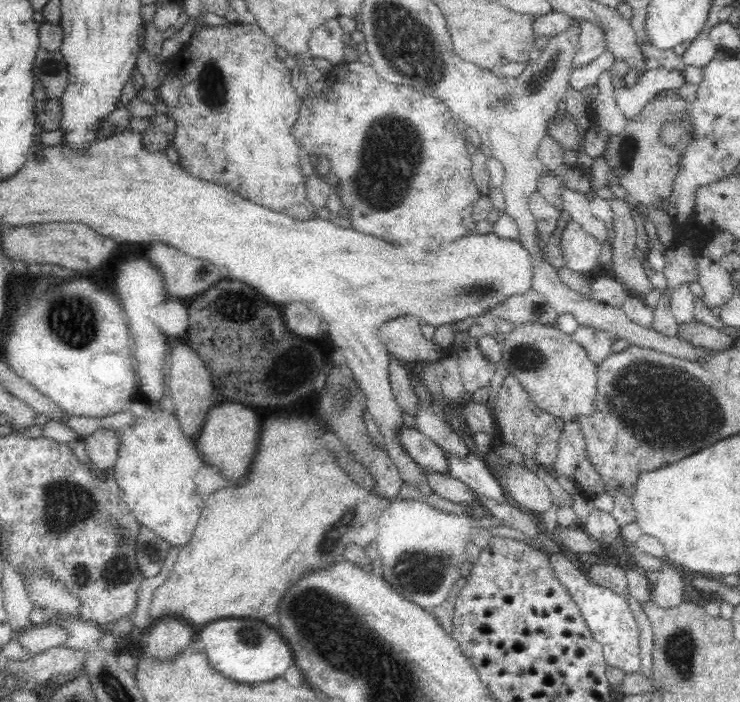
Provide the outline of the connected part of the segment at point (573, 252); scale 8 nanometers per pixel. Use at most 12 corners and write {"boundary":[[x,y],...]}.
{"boundary":[[570,220],[561,232],[566,267],[589,275],[602,245]]}

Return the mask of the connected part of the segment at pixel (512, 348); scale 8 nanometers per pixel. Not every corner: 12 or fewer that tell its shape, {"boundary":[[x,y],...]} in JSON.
{"boundary":[[516,324],[501,364],[537,408],[576,421],[597,365],[554,324]]}

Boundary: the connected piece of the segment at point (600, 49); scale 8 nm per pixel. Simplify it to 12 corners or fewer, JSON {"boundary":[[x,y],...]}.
{"boundary":[[588,21],[580,23],[580,48],[573,69],[606,52],[605,34]]}

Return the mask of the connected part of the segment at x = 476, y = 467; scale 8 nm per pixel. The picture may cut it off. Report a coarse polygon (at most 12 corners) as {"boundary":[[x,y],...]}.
{"boundary":[[447,452],[448,474],[494,502],[509,501],[483,456]]}

